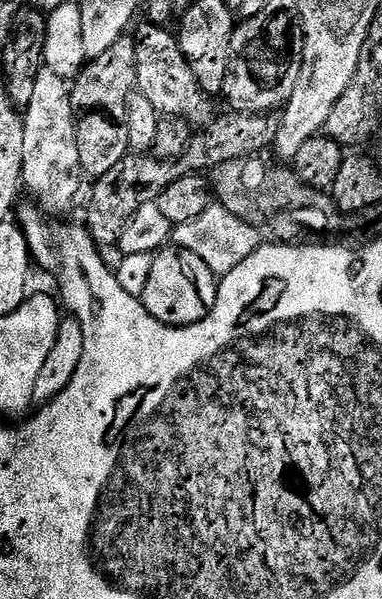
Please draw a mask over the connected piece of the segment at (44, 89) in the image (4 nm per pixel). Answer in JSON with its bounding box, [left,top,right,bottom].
[22,67,79,214]

